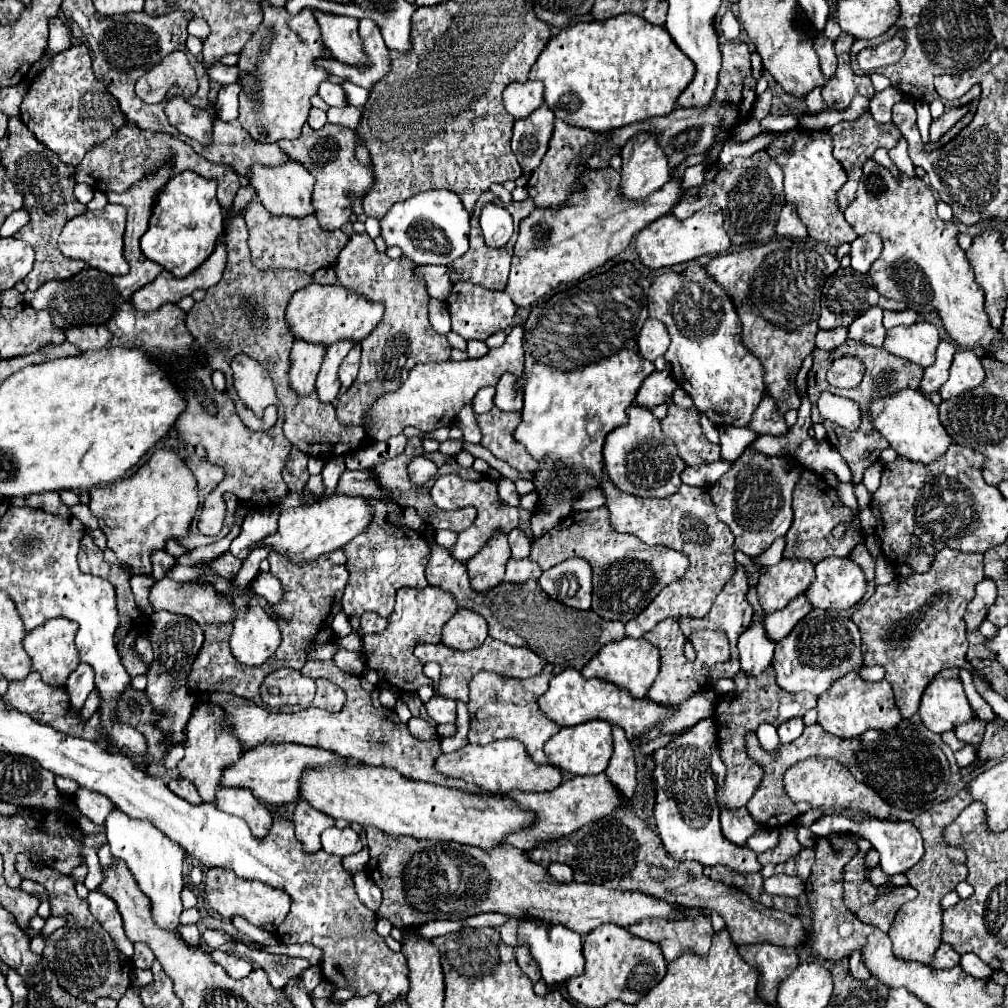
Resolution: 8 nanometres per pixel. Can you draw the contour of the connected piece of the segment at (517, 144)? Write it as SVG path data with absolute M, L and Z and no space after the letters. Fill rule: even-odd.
M541 105L527 119L515 121L513 127L513 153L525 175L533 173L549 147L549 137L553 133L555 115L547 105Z

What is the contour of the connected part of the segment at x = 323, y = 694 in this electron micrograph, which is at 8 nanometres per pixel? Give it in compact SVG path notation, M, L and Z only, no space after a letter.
M316 679L316 693L312 706L329 712L339 712L346 702L346 695L335 683L327 679Z

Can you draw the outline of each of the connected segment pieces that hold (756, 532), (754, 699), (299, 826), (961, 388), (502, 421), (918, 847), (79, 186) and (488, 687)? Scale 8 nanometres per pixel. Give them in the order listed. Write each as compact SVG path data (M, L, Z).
M747 447L741 453L741 457L733 463L733 469L729 469L729 473L725 473L725 477L721 477L721 481L717 481L717 485L709 489L709 495L717 509L717 517L723 523L727 523L731 533L735 535L737 551L743 551L745 555L751 557L761 555L777 537L783 537L789 531L793 523L793 489L801 479L801 469L803 467L797 461L785 461L783 457L769 457Z
M773 667L765 669L761 677L749 677L745 673L737 673L733 677L735 689L727 695L721 695L715 707L715 721L717 721L717 737L719 737L719 753L721 761L727 767L727 777L725 777L725 787L717 791L717 803L719 807L729 807L729 809L739 809L745 807L745 803L753 797L757 785L761 783L763 771L761 765L757 765L747 753L745 753L745 733L757 731L761 723L769 723L773 727L779 727L787 719L793 717L803 717L809 709L817 707L817 695L813 693L787 693L783 691L777 681Z
M297 801L297 809L293 815L293 823L295 823L295 835L297 839L303 843L305 853L315 853L321 849L321 841L319 835L335 825L335 819L313 809L311 805L307 805L307 801Z
M971 349L957 351L955 359L953 359L953 365L951 365L951 377L941 387L939 393L941 393L943 399L961 395L961 393L981 385L983 377L985 377L985 371L983 371L981 359Z
M493 407L489 413L477 415L477 423L483 433L481 445L487 447L497 459L517 461L517 471L535 473L537 469L543 469L543 465L541 461L533 461L527 449L515 441L513 429L517 427L517 421L521 421L521 411L501 413L497 407Z
M823 816L818 819L810 827L815 836L825 836L831 831L842 831L859 833L861 837L869 839L873 843L873 847L879 851L881 855L881 869L887 873L887 875L897 875L897 873L905 873L909 871L921 857L923 857L923 839L919 835L919 831L907 823L907 821L879 821L879 819L867 819L867 821L861 821L861 823L854 822L850 819L841 816Z
M77 183L74 188L74 195L80 203L87 205L94 196L94 189L85 183Z
M545 663L541 675L529 677L525 681L513 679L513 677L501 677L499 673L493 671L479 671L471 681L469 681L469 715L471 715L471 731L469 731L469 743L477 745L487 745L497 739L507 739L513 737L521 743L525 743L527 753L535 763L547 763L547 757L543 753L543 745L549 737L553 737L561 727L555 721L549 721L545 713L539 711L537 697L545 693L549 687L549 679L553 675L553 665Z

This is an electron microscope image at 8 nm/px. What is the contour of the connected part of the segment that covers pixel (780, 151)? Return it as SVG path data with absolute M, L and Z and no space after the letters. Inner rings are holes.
M795 129L787 135L779 135L779 141L767 151L779 163L785 173L785 199L797 207L801 221L807 225L807 231L813 239L823 241L831 247L841 243L851 243L857 239L853 227L847 225L843 213L837 209L837 191L847 181L847 173L841 163L833 157L833 141L827 131L803 131Z

